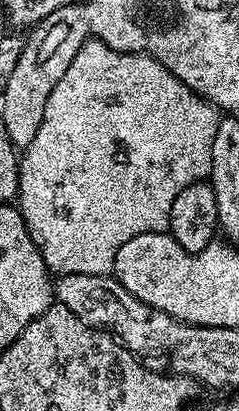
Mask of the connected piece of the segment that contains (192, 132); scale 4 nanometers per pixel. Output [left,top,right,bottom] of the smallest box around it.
[16,39,219,276]

